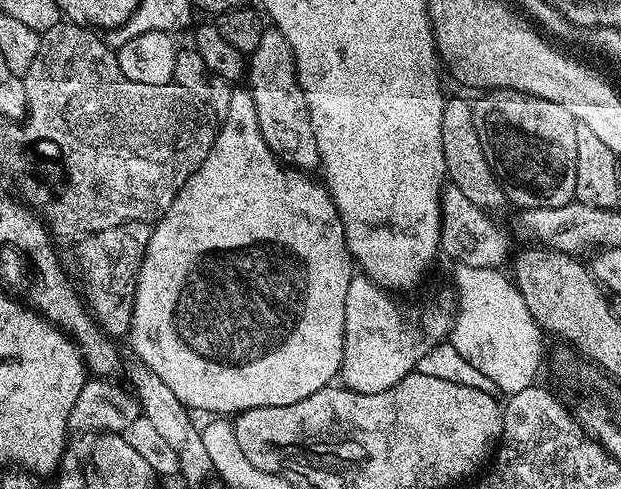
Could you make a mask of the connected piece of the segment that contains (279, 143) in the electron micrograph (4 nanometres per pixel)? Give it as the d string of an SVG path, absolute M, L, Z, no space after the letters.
M266 28L259 40L259 48L247 58L247 89L253 93L255 112L259 116L259 132L263 132L263 140L267 148L286 166L302 172L316 171L321 165L319 144L315 144L315 128L311 128L311 116L307 108L307 96L297 82L297 69L293 63L291 44L275 28Z

